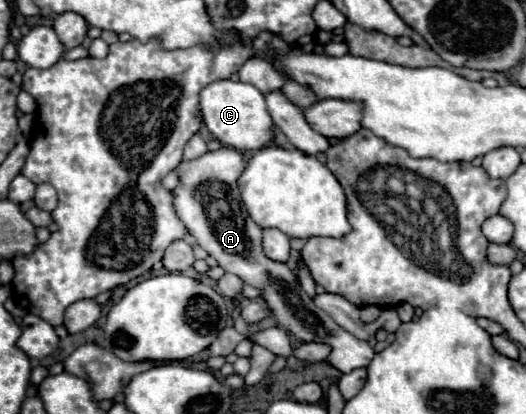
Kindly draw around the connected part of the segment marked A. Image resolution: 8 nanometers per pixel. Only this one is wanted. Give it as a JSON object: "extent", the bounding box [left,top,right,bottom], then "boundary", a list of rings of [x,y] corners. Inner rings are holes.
{"extent":[172,147,374,373],"boundary":[[[220,147],[218,151],[204,153],[198,159],[182,161],[176,167],[178,185],[174,189],[172,203],[178,219],[186,225],[188,233],[196,237],[198,245],[210,257],[214,257],[224,271],[234,273],[244,283],[250,283],[264,291],[264,299],[280,325],[284,325],[304,343],[326,343],[330,347],[326,361],[332,367],[342,373],[350,373],[356,367],[368,367],[374,357],[374,349],[368,345],[368,341],[356,339],[352,333],[342,329],[326,311],[318,309],[312,297],[302,291],[286,263],[276,263],[262,253],[262,229],[250,219],[238,193],[236,181],[242,171],[244,159],[232,147]]]}

